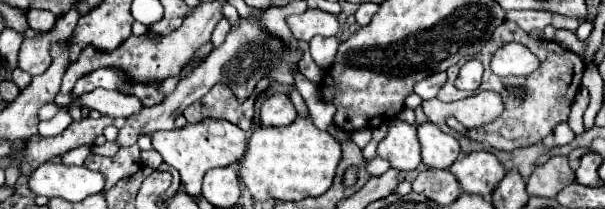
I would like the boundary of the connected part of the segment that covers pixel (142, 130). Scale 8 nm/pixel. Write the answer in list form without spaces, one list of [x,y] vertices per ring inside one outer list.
[[[240,17],[238,25],[234,25],[228,35],[226,41],[216,47],[188,77],[184,77],[176,91],[170,93],[164,103],[160,105],[152,105],[152,107],[144,107],[140,113],[132,115],[126,119],[126,125],[118,131],[116,143],[120,147],[130,147],[136,143],[136,139],[140,135],[152,135],[156,131],[170,131],[174,129],[174,121],[178,115],[182,115],[182,111],[192,105],[194,101],[202,99],[216,83],[224,83],[228,87],[232,87],[232,93],[236,95],[238,101],[246,101],[256,83],[264,77],[268,77],[270,81],[278,81],[282,85],[294,85],[294,73],[298,71],[298,63],[302,59],[302,51],[296,45],[288,45],[278,37],[272,37],[264,25],[260,23],[260,19],[256,17]]]

